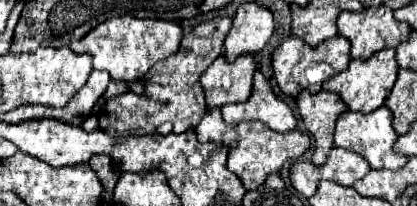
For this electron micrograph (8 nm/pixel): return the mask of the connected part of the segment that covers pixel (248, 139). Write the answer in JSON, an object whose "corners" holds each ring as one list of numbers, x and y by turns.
{"corners":[[220,108,208,110,194,132,198,136,198,142,216,142,228,148,228,170,232,170,242,180,246,190,256,190,258,186,262,186,262,182,266,182,270,174,280,172,286,162,294,162,310,148,310,136,300,130,280,134,270,130,262,122,242,122,238,126,226,126]]}

